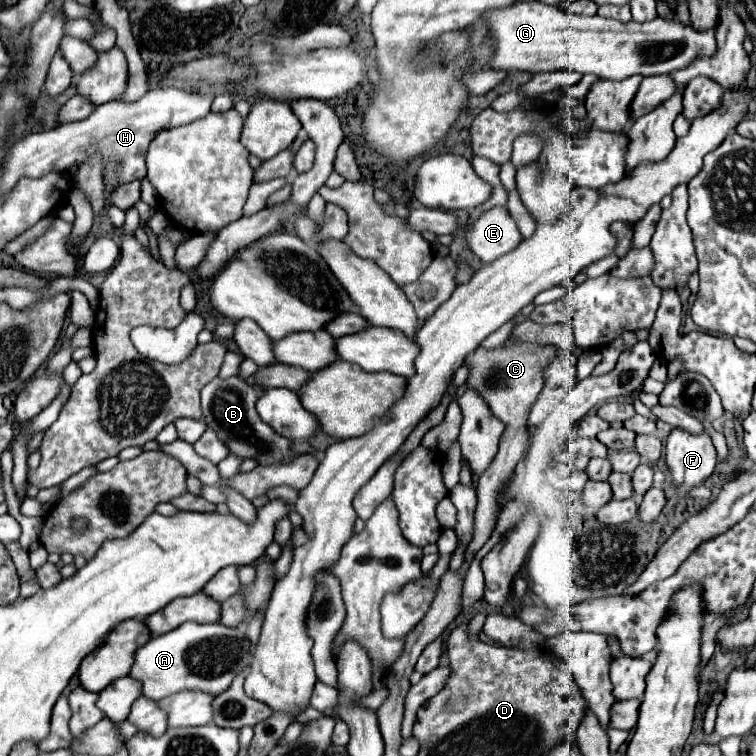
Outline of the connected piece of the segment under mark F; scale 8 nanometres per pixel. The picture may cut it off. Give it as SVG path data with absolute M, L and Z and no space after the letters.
M671 430L665 444L665 462L675 490L687 496L713 474L717 454L709 436L691 436L683 430Z

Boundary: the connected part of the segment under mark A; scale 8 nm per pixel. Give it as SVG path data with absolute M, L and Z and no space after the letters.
M185 622L179 628L151 638L145 646L137 648L135 652L135 662L131 666L129 676L133 680L139 680L143 684L143 696L159 702L175 692L181 690L203 690L203 692L211 692L211 694L221 694L225 692L233 678L251 664L251 644L245 636L245 632L239 632L239 628L227 628L223 624L195 624L195 622Z

